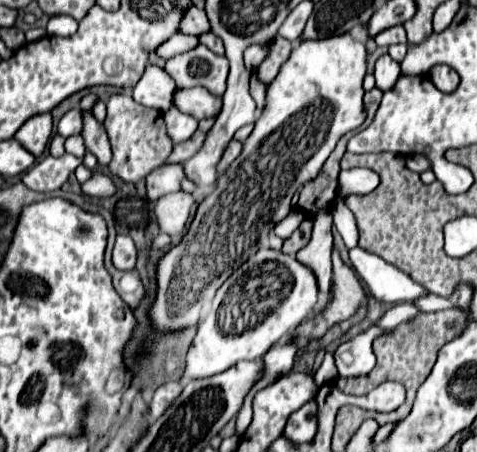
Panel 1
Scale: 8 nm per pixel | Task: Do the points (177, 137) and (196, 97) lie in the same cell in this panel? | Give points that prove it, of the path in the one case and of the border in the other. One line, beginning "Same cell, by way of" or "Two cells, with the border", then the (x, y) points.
Two cells, with the border (173, 106), (178, 111), (190, 114), (192, 115), (192, 117), (194, 117), (194, 119), (197, 119), (199, 121)

